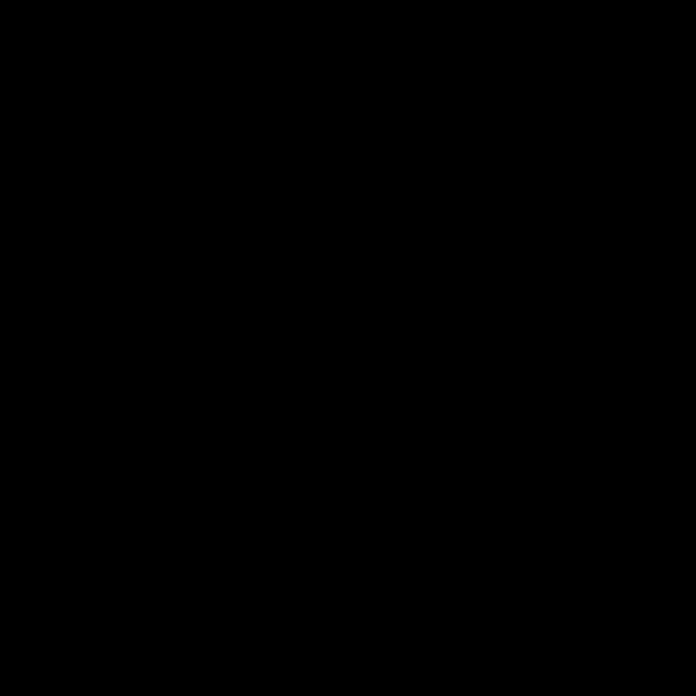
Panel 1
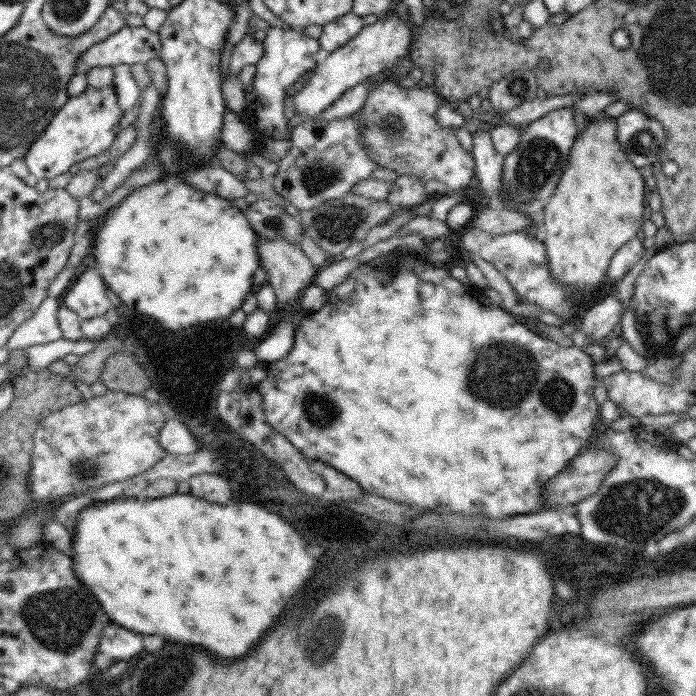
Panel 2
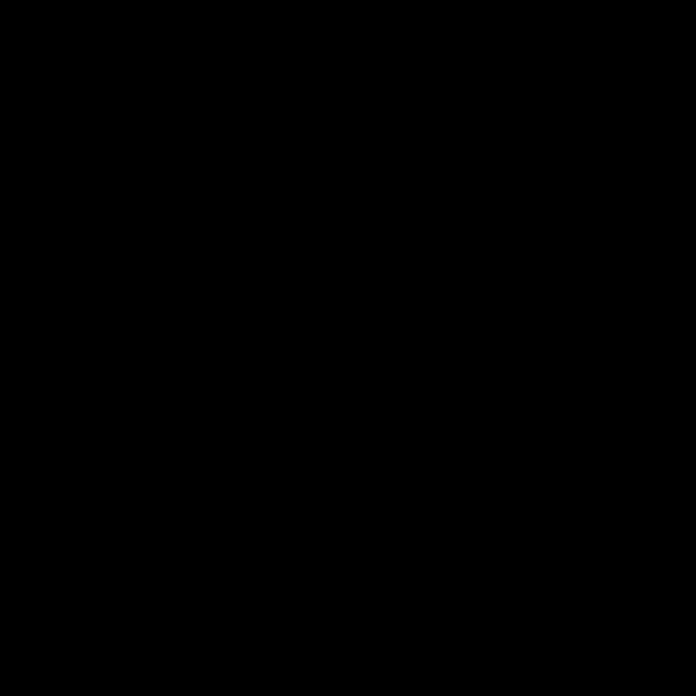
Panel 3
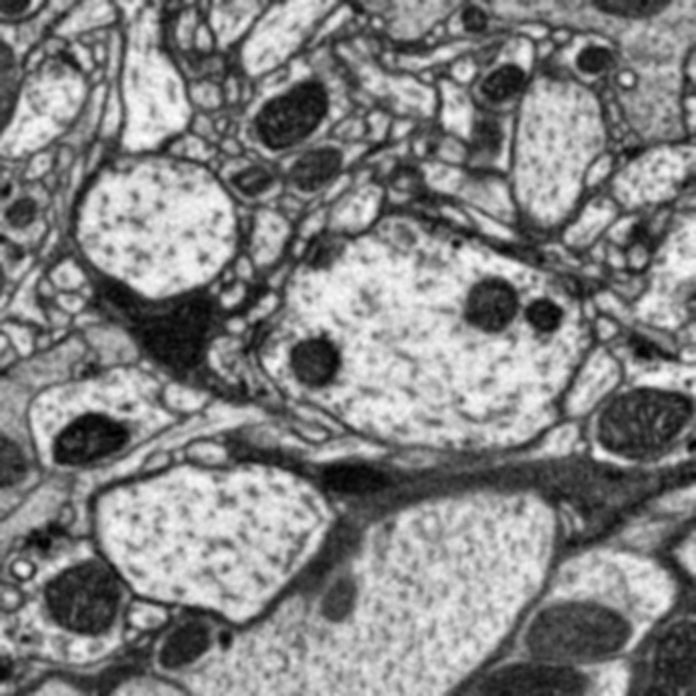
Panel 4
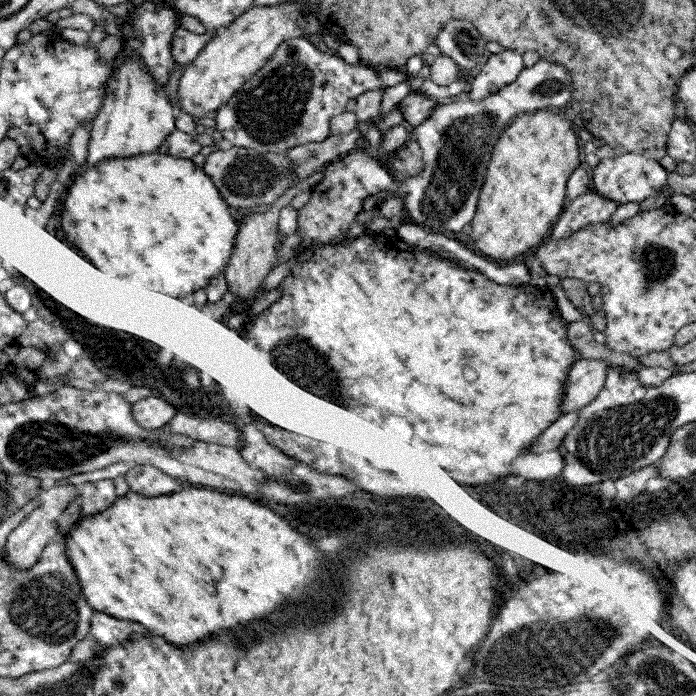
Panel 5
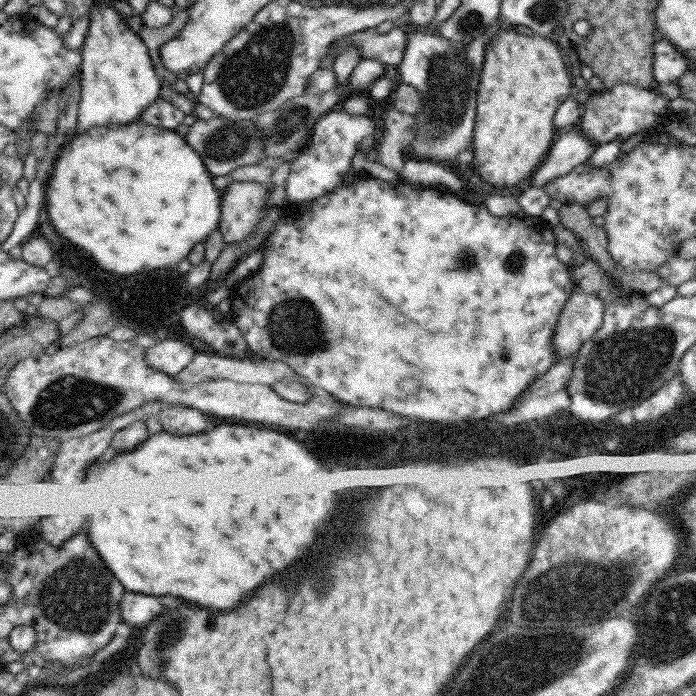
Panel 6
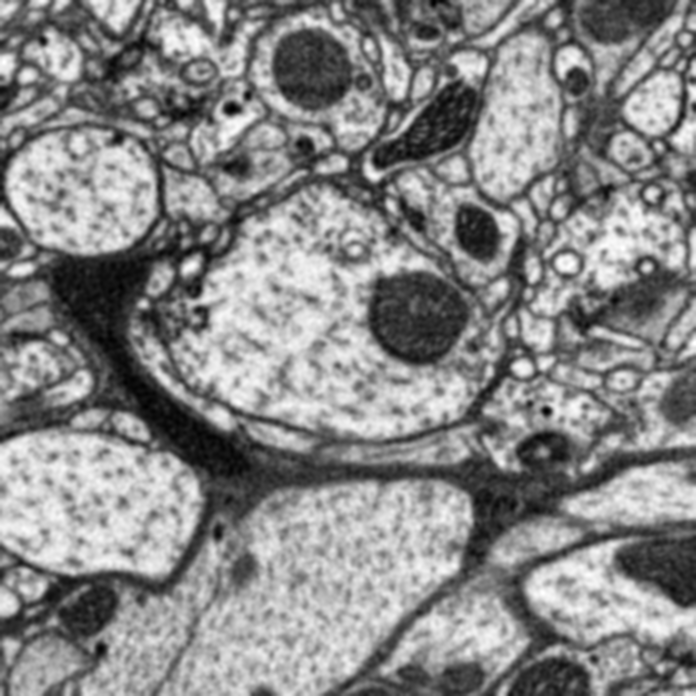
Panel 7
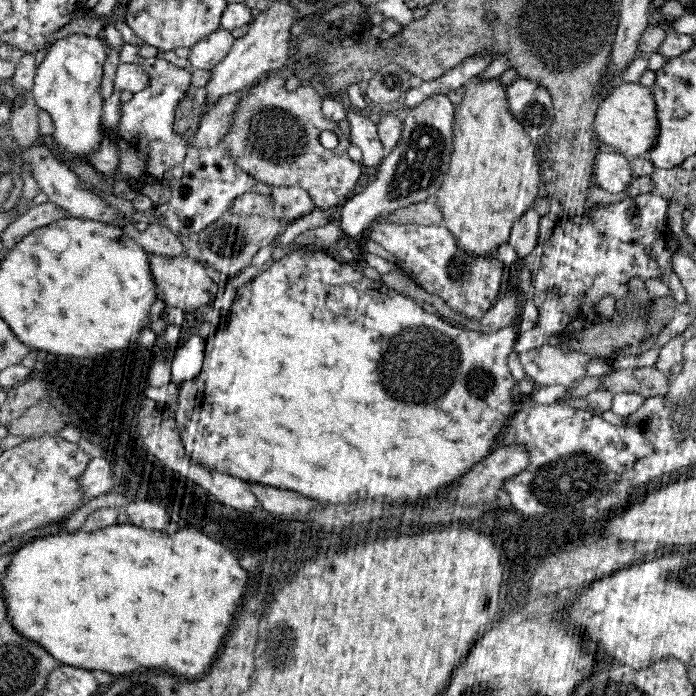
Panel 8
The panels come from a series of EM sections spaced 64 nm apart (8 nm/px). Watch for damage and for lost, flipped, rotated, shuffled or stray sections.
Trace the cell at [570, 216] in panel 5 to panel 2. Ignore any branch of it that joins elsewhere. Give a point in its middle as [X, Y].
[601, 319]

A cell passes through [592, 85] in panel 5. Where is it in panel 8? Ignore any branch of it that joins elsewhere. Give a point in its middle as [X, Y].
[557, 26]

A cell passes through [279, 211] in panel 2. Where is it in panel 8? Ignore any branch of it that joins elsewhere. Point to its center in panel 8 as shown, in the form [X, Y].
[156, 239]

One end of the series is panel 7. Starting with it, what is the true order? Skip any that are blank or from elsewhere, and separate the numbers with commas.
7, 8, 2, 4, 6, 5

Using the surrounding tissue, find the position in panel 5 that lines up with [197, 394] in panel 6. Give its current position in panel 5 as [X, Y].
[170, 454]

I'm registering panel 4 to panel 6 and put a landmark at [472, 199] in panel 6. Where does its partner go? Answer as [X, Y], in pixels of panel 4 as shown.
[502, 249]

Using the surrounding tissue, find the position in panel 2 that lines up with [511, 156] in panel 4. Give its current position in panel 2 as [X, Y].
[541, 231]

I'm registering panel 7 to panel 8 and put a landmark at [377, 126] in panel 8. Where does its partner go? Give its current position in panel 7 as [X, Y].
[410, 74]

